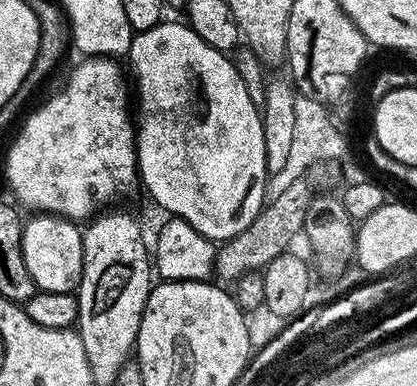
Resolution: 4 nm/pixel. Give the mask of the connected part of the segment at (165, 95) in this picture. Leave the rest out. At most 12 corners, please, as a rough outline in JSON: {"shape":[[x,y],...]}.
{"shape":[[184,22],[138,31],[140,186],[206,238],[266,205],[265,124]]}

